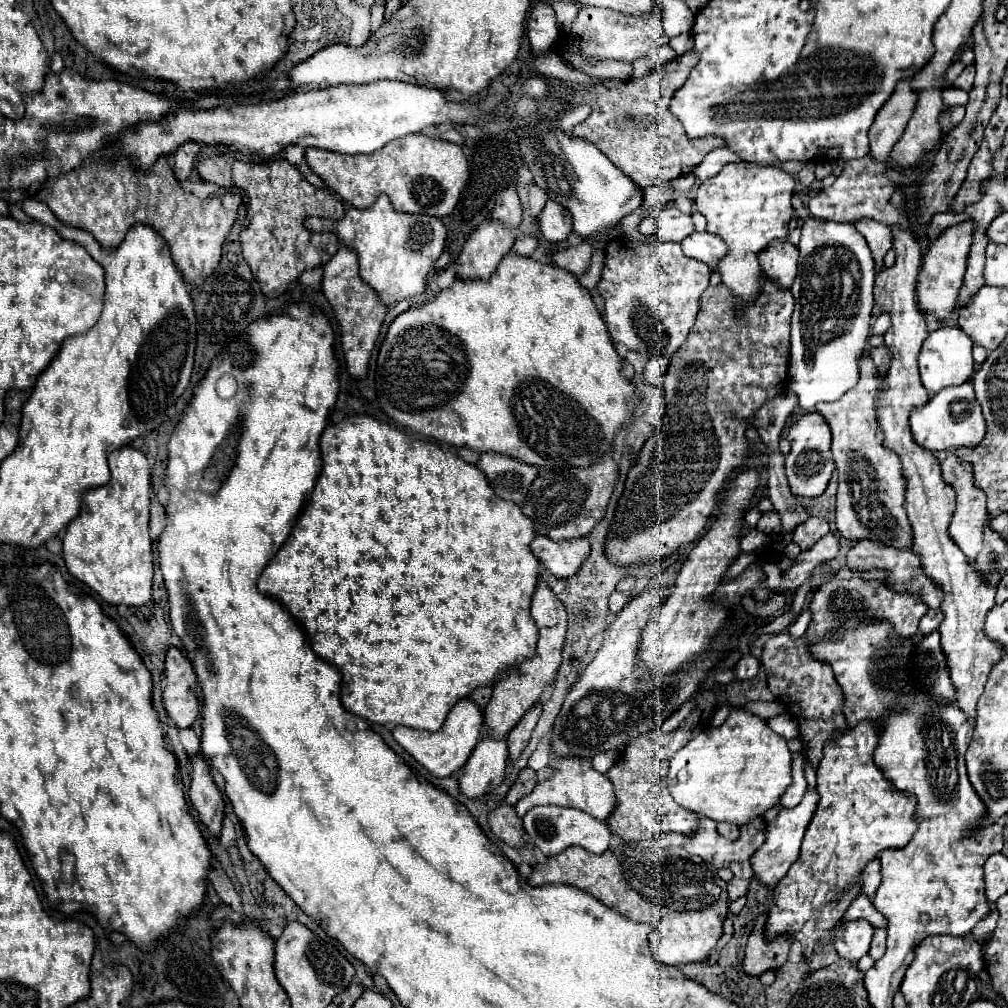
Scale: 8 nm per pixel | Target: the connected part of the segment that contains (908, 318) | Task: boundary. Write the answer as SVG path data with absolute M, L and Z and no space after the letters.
M912 223L908 227L890 225L894 241L892 249L896 251L896 261L892 267L880 269L876 273L874 285L874 311L890 315L890 329L884 333L884 347L890 351L892 361L884 375L884 387L878 391L876 407L878 407L878 425L884 433L884 447L892 449L902 463L902 475L906 479L906 513L914 533L914 551L920 551L922 565L926 575L934 579L946 591L942 613L944 619L940 623L942 649L946 651L946 659L950 663L950 679L954 679L958 687L958 707L974 717L976 701L984 691L984 683L998 659L1002 657L1002 645L990 641L984 635L984 619L986 611L994 607L994 587L988 587L982 577L966 563L962 551L948 537L950 515L954 513L954 489L942 479L940 463L934 453L918 447L910 435L908 415L914 407L924 405L928 401L928 393L920 383L918 375L918 351L922 341L928 335L926 329L926 313L918 307L916 283L918 273L922 269L922 253L920 245L914 237Z

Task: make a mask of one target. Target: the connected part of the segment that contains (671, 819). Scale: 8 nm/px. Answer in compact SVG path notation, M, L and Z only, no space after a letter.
M706 693L698 699L696 711L674 733L670 735L644 733L628 745L628 749L620 755L616 765L606 773L618 797L618 807L614 815L608 819L608 827L612 833L620 835L624 841L642 841L642 839L650 839L650 835L656 835L660 831L690 833L694 829L694 817L690 815L690 811L684 807L678 807L678 803L668 793L666 775L668 775L668 763L672 755L678 749L682 749L690 739L700 735L714 707L716 707L714 695Z

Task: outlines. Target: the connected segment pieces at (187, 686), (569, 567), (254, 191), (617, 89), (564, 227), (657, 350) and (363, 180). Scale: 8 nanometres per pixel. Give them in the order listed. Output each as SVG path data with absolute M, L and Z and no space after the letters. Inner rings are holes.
M176 647L168 649L164 675L166 675L166 685L162 691L164 709L178 727L190 727L200 715L196 697L196 673L180 649Z
M534 537L530 543L532 553L538 561L556 577L570 579L574 577L584 561L590 557L590 541L588 537L570 539L570 541L552 541L548 537Z
M214 155L202 157L198 161L198 173L204 181L208 181L208 177L218 175L222 179L220 187L246 185L248 209L242 221L240 243L242 255L252 267L252 273L260 283L264 295L276 297L284 293L288 283L298 279L302 271L326 263L338 251L340 243L334 233L312 233L304 227L304 219L310 215L342 219L344 207L328 187L310 185L296 165L284 159L268 161L264 165L248 165L224 155Z
M694 51L658 67L640 81L610 81L606 87L578 89L568 103L572 107L578 103L590 103L592 113L586 121L572 129L572 135L594 143L624 175L628 175L642 189L690 173L706 157L706 153L722 147L722 139L714 137L688 139L682 125L668 111L674 91L682 87L692 65Z
M546 201L542 213L538 215L538 225L540 225L542 235L550 243L562 243L572 233L570 213L562 205L558 205L554 201Z
M616 237L606 247L606 265L598 291L604 297L604 321L616 345L650 357L670 357L686 341L696 313L698 299L708 287L710 267L684 255L680 243L642 243ZM654 319L660 325L654 325Z
M406 135L368 155L344 155L328 149L308 147L306 161L310 169L342 199L358 209L366 209L380 193L392 199L396 211L424 213L434 217L450 215L470 177L468 161L456 143L428 135Z

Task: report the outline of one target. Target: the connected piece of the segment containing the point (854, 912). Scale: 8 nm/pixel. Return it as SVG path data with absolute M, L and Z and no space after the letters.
M858 895L850 907L846 909L844 917L842 917L842 923L846 921L856 921L856 919L866 919L870 921L874 927L886 927L886 919L874 909L874 905L870 903L870 899L866 895Z

